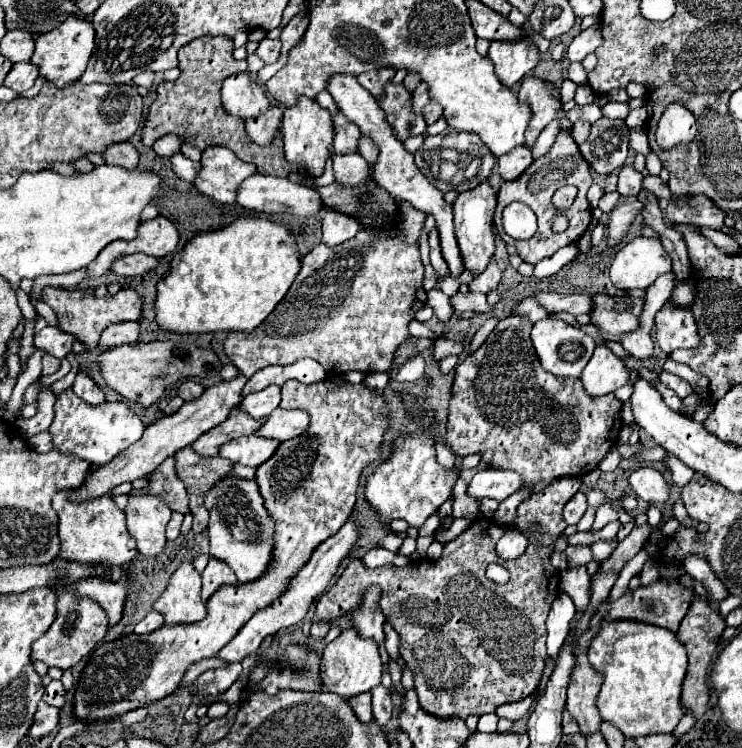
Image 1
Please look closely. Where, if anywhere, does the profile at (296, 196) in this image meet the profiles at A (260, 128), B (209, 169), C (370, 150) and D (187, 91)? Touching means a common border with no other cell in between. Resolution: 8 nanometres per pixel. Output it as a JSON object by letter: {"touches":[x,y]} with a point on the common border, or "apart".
{"A":"apart","B":{"touches":[241,184]},"C":"apart","D":{"touches":[271,175]}}

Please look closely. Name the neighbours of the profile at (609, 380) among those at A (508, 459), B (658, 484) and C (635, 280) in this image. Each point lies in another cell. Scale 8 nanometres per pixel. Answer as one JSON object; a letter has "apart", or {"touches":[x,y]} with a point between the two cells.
{"A":{"touches":[588,393]},"B":"apart","C":"apart"}

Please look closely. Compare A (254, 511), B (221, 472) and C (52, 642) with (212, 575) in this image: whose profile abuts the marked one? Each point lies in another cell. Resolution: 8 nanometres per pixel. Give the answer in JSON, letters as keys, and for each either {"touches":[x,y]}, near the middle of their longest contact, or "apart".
{"A":{"touches":[227,565]},"B":"apart","C":"apart"}

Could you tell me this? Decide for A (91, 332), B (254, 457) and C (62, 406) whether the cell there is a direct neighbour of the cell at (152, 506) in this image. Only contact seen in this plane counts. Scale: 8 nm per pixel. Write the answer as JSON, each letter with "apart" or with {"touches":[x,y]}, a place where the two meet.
{"A":"apart","B":"apart","C":"apart"}

